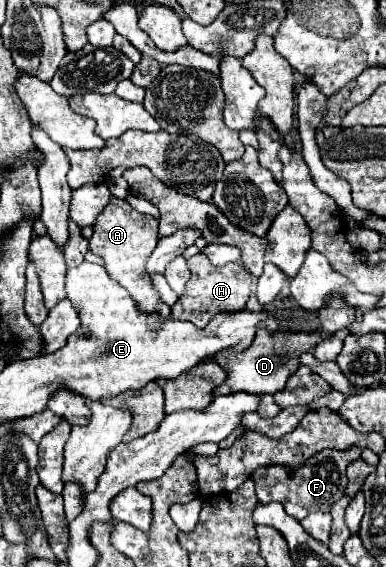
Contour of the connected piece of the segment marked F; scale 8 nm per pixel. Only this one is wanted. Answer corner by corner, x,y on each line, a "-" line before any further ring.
354,445
344,451
332,451
332,449
320,451
320,453
316,453
316,457
308,459
308,465
304,465
300,469
288,469
282,465
260,467
252,473
258,499
262,505
272,503
272,501
282,503
284,511
298,521
302,521
308,513
316,513
316,511
326,513
340,497
344,497
344,489
348,483
346,467
348,467
348,463
352,463
358,457
360,457
360,447

